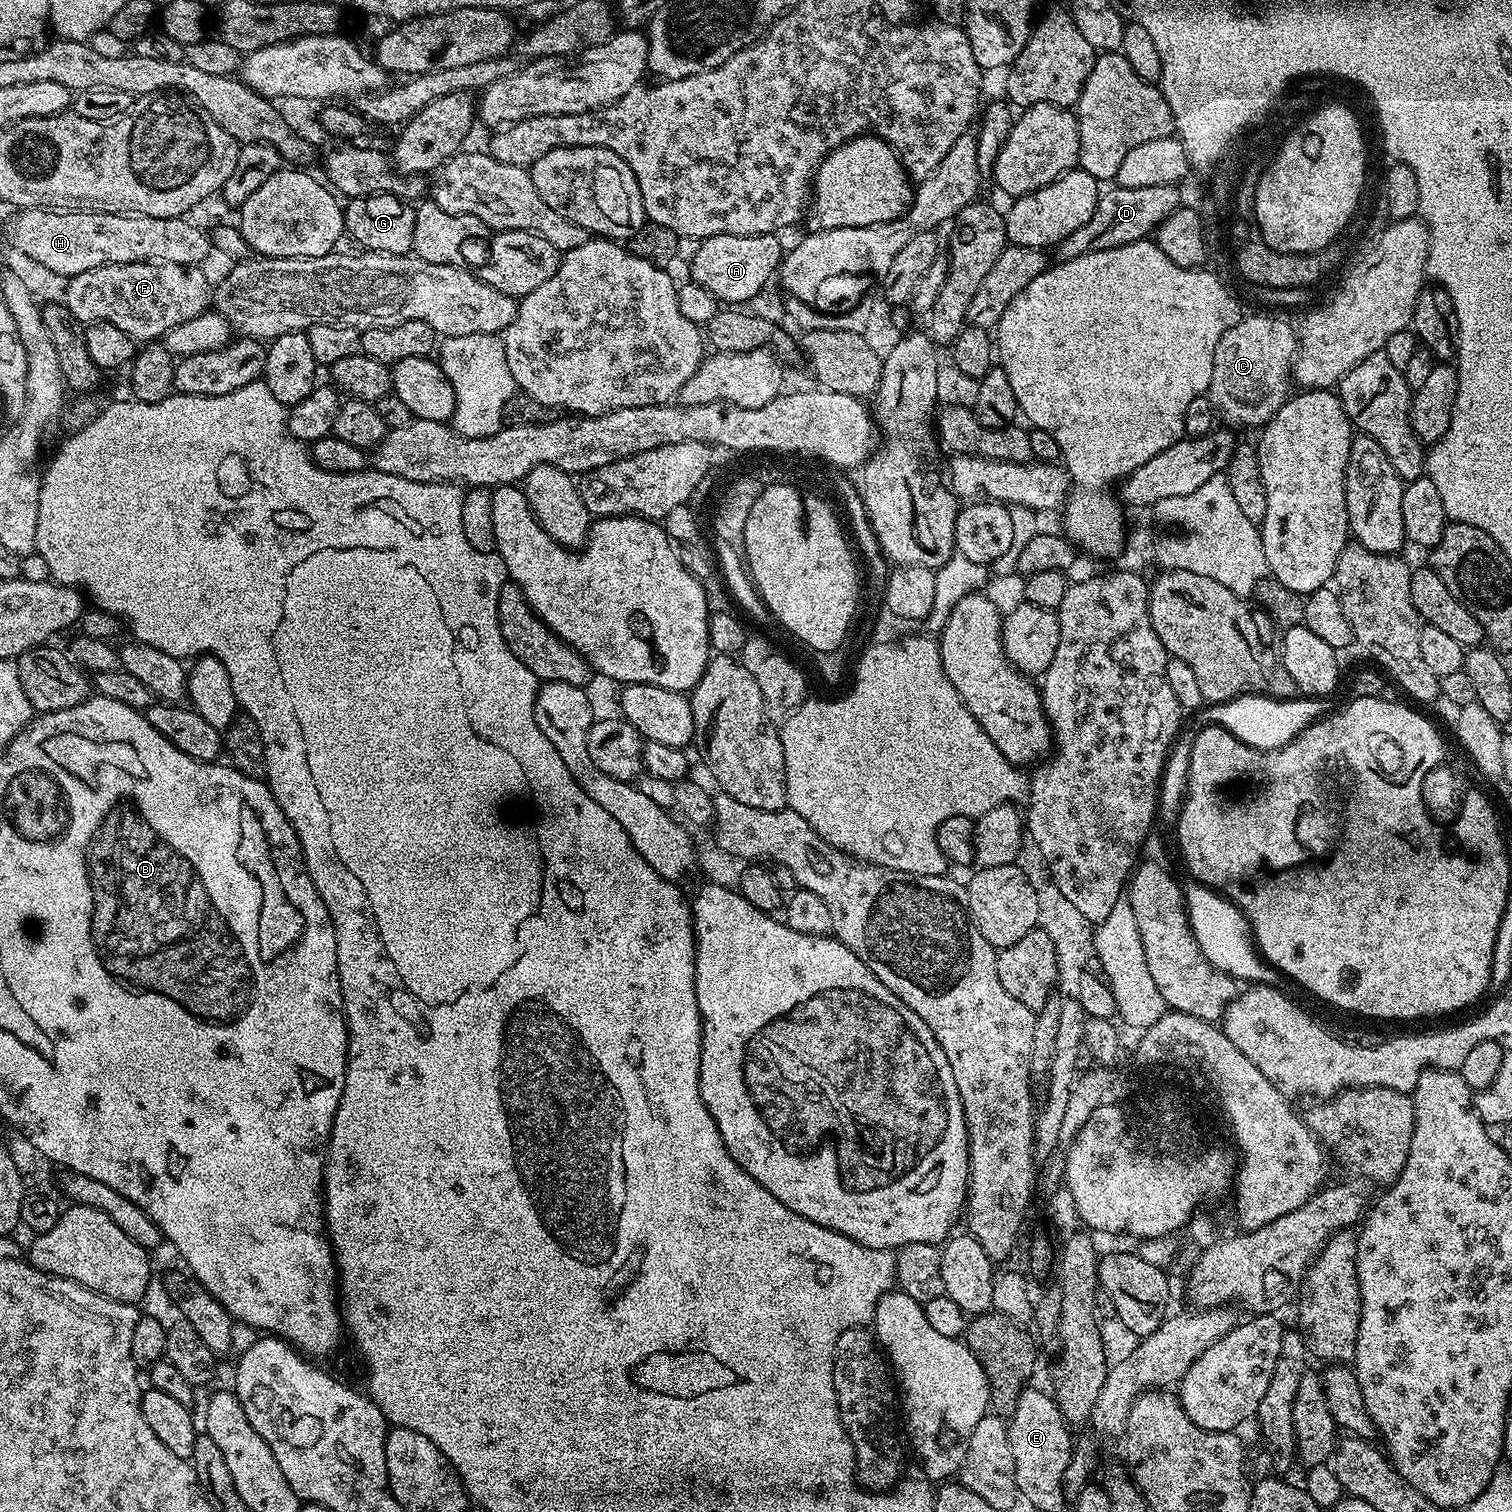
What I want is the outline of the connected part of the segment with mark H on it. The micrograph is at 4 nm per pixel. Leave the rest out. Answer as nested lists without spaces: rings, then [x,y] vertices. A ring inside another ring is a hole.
[[[21,209],[10,222],[11,247],[65,278],[108,264],[163,262],[199,265],[211,248],[211,239],[185,217],[150,218],[109,212]]]

